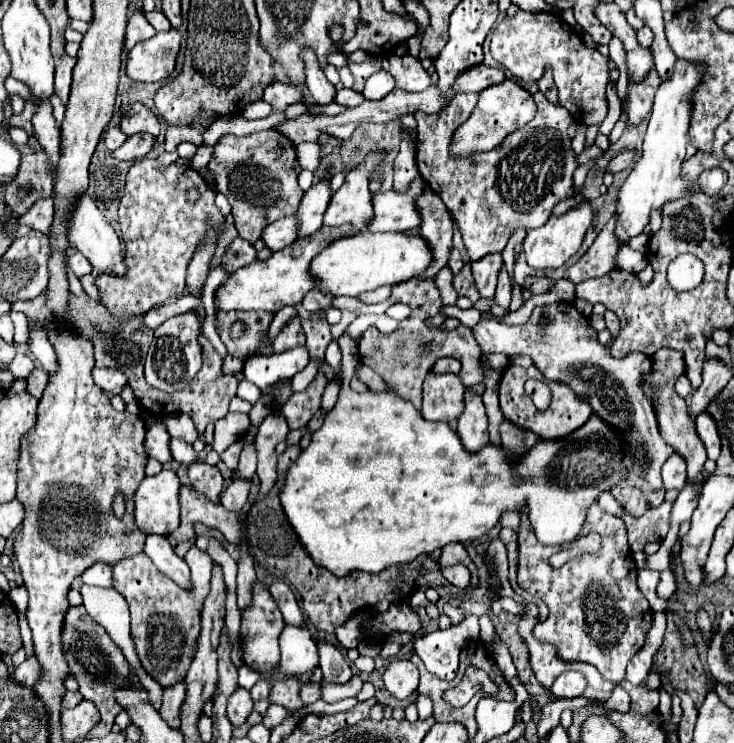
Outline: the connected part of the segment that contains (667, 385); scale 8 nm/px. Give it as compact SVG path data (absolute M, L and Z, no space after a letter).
M662 348L662 350L658 350L652 356L652 368L650 368L650 372L646 372L642 376L642 388L644 388L644 394L652 400L654 408L656 408L656 418L658 418L660 434L688 462L688 478L696 478L700 474L700 470L704 468L706 450L704 450L702 440L696 434L694 420L690 418L690 412L688 412L686 402L680 396L676 396L676 392L674 392L674 384L676 384L678 376L684 374L684 370L683 354L671 348Z

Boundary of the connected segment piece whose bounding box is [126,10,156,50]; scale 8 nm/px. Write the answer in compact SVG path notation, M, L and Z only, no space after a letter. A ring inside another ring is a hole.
M140 10L138 14L134 14L126 26L126 50L130 50L134 44L138 44L140 40L148 40L156 34L156 30L148 24L148 20L144 18L144 12Z

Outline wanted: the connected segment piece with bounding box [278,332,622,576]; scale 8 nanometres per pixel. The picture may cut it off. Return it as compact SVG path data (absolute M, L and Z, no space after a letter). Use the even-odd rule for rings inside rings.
M344 332L338 343L342 352L342 363L341 369L343 372L342 384L340 388L340 396L338 396L338 402L336 406L326 414L324 418L324 424L322 428L318 428L312 438L310 438L310 444L308 448L302 450L302 454L298 456L298 460L288 468L286 472L286 480L284 480L284 486L280 490L280 504L282 504L282 510L288 518L288 522L292 524L300 544L304 546L304 550L308 552L308 556L312 558L312 562L316 562L318 568L324 568L328 572L332 572L334 576L348 576L352 574L352 570L360 570L360 572L370 572L370 574L378 574L382 572L384 568L392 566L392 564L402 564L402 562L412 562L416 560L418 556L422 554L430 554L432 550L436 548L444 548L446 544L450 542L470 542L470 540L476 540L480 536L484 536L486 532L490 532L496 522L500 520L500 514L504 510L522 510L522 506L530 506L530 522L532 522L532 528L536 532L536 538L542 542L542 544L570 544L572 540L578 538L580 530L582 530L582 524L584 524L584 516L586 516L586 510L588 506L600 496L600 492L604 490L610 490L614 484L618 484L620 476L618 472L622 472L620 464L622 464L622 454L618 450L618 446L614 446L616 442L616 436L618 432L612 430L608 424L604 424L598 416L590 416L590 420L578 428L576 432L568 434L566 438L562 440L540 440L530 452L528 456L524 456L520 460L520 464L510 464L508 458L506 458L506 452L504 448L498 448L494 444L488 444L484 446L478 454L470 454L464 450L460 438L456 432L450 430L450 426L446 422L428 422L422 418L422 414L412 406L408 404L406 400L402 400L400 396L396 396L394 392L364 392L364 394L358 394L354 392L350 387L350 381L355 371L355 367L359 362L358 348L356 343Z

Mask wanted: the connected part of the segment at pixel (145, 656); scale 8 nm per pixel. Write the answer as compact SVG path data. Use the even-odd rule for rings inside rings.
M192 546L184 559L192 572L192 584L194 584L192 592L180 588L174 580L162 574L144 552L136 554L134 558L118 562L112 570L112 588L126 598L130 608L130 616L132 616L130 634L134 638L136 656L142 668L162 688L182 682L188 672L192 664L192 656L196 652L196 640L200 636L202 604L210 592L206 590L206 584L210 588L212 558L206 552ZM156 632L162 632L162 638L152 638L156 636Z

